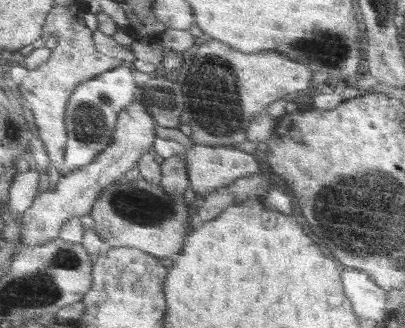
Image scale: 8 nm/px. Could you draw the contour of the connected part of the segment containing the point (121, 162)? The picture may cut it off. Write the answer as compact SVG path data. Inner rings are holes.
M143 99L133 102L126 112L122 113L116 129L116 141L108 147L106 153L83 168L71 170L60 179L56 189L47 191L37 197L36 203L21 219L21 241L28 247L46 245L53 239L61 237L63 227L75 217L91 215L99 196L110 185L123 180L125 176L135 175L139 161L152 149L157 148L159 138L156 137L156 118L150 114L148 105Z

